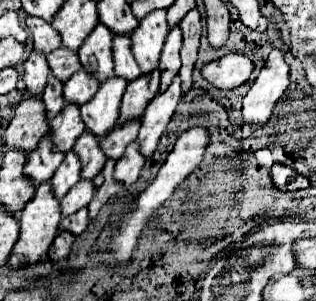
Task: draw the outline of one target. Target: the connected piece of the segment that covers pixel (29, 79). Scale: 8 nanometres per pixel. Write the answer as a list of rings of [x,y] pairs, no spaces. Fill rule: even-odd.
[[[30,53],[30,57],[24,61],[26,91],[34,97],[42,97],[48,75],[50,75],[50,71],[46,67],[46,57],[40,53]]]

